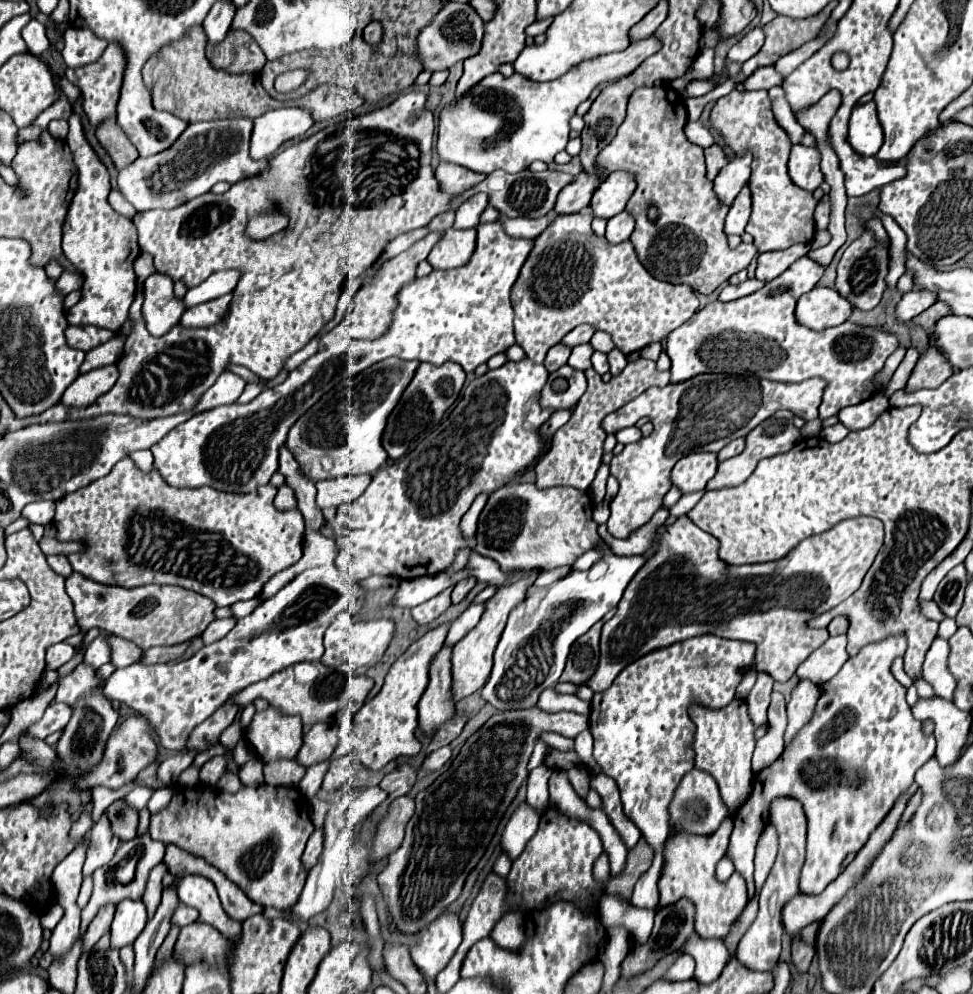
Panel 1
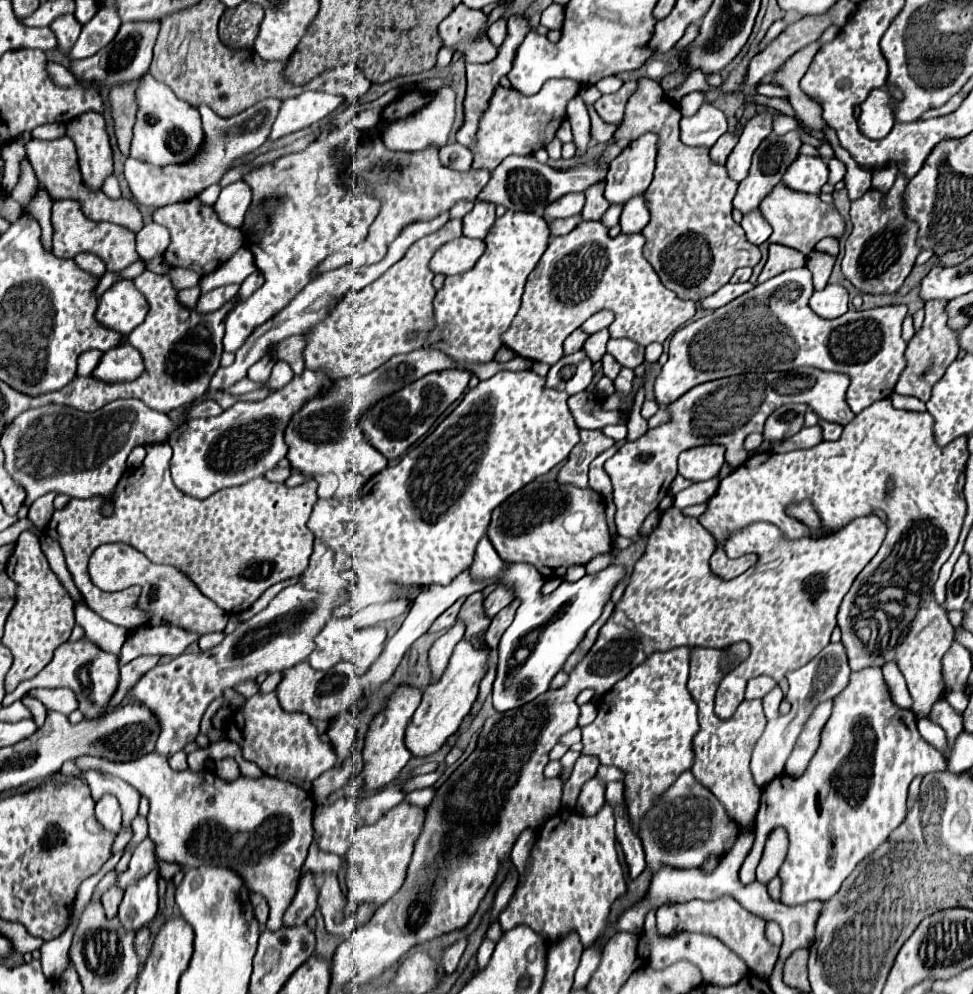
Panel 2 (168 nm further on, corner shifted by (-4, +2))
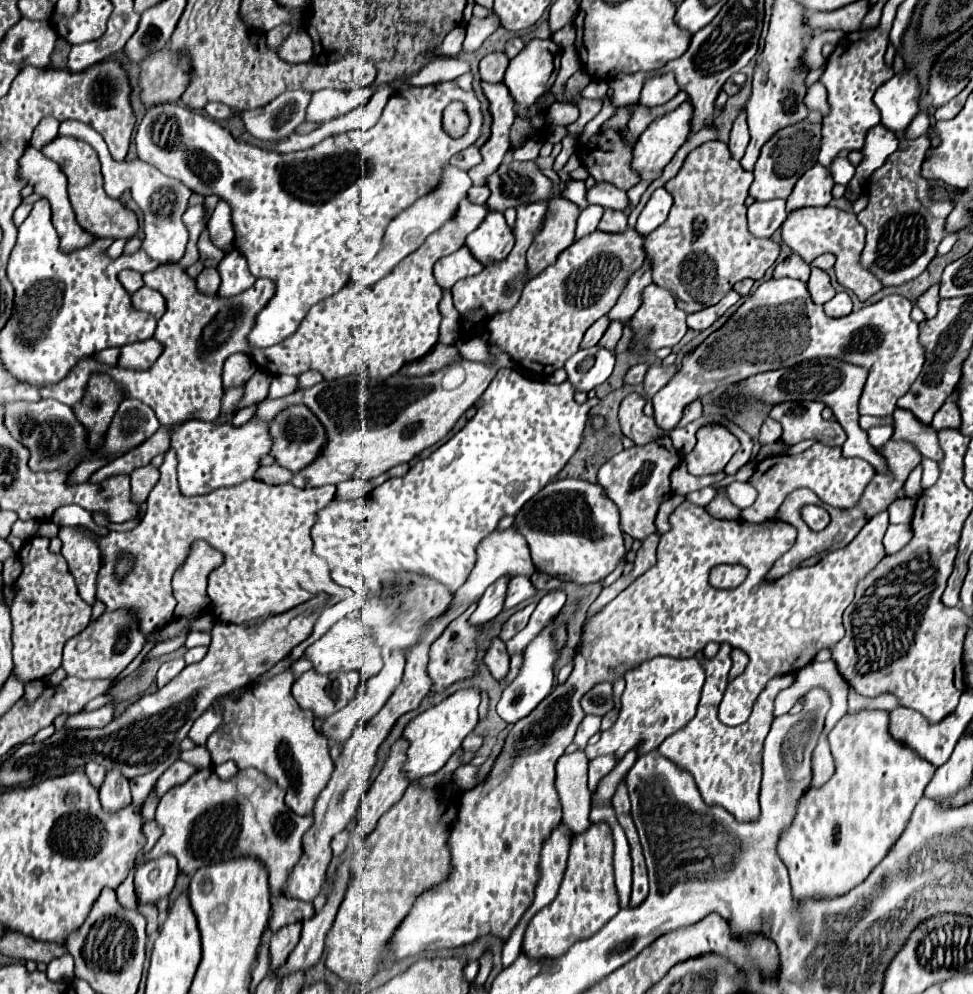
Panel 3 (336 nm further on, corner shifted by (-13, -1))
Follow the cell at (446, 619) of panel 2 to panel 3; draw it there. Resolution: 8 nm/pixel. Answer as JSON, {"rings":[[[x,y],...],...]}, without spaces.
{"rings":[[[477,603],[470,605],[470,608],[458,616],[456,620],[452,620],[448,624],[448,628],[444,630],[444,634],[432,644],[430,648],[430,662],[428,662],[428,674],[434,682],[432,692],[442,692],[446,690],[450,684],[458,682],[458,680],[466,680],[478,674],[478,664],[476,664],[476,652],[478,652],[478,634],[482,632],[484,626],[474,626],[468,622],[472,610],[475,610]]]}

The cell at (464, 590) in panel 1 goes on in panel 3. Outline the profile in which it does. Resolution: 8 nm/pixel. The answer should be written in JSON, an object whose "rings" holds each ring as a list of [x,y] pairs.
{"rings":[[[496,638],[496,640],[492,642],[490,650],[488,650],[486,656],[484,656],[484,664],[490,668],[492,676],[494,676],[498,682],[502,682],[502,680],[506,678],[506,674],[508,674],[508,670],[510,670],[510,654],[508,654],[508,650],[506,650],[506,644],[504,644],[500,638]]]}

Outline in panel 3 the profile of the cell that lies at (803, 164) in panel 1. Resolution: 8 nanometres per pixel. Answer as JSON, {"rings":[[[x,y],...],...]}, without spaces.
{"rings":[[[814,164],[796,182],[792,194],[786,200],[788,202],[786,212],[806,208],[806,206],[828,206],[828,202],[832,200],[832,194],[830,194],[832,186],[834,186],[834,180],[830,172],[824,166]]]}

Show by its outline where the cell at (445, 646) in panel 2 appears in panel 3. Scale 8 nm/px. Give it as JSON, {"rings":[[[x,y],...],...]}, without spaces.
{"rings":[[[500,578],[500,582],[494,582],[492,586],[488,586],[488,590],[482,594],[478,608],[474,610],[474,614],[470,616],[470,622],[474,624],[486,624],[492,618],[496,618],[502,612],[504,606],[504,596],[506,596],[506,586],[508,586],[510,578]]]}

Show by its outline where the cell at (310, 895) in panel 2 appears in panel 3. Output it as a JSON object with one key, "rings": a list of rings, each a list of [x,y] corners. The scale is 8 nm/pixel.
{"rings":[[[288,924],[272,934],[270,944],[268,944],[270,972],[276,970],[276,966],[280,966],[280,962],[284,962],[284,958],[288,958],[288,952],[292,952],[296,948],[296,942],[300,940],[300,930],[302,930],[302,924]]]}

